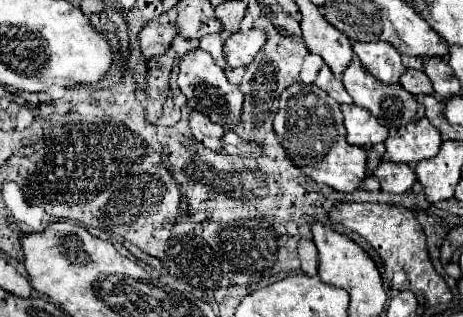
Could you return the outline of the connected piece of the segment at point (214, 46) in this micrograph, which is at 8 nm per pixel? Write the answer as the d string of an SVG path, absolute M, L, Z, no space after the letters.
M207 34L207 36L203 36L199 46L213 56L215 64L219 64L225 70L229 70L227 64L225 64L225 58L223 58L223 38L221 38L221 34Z

